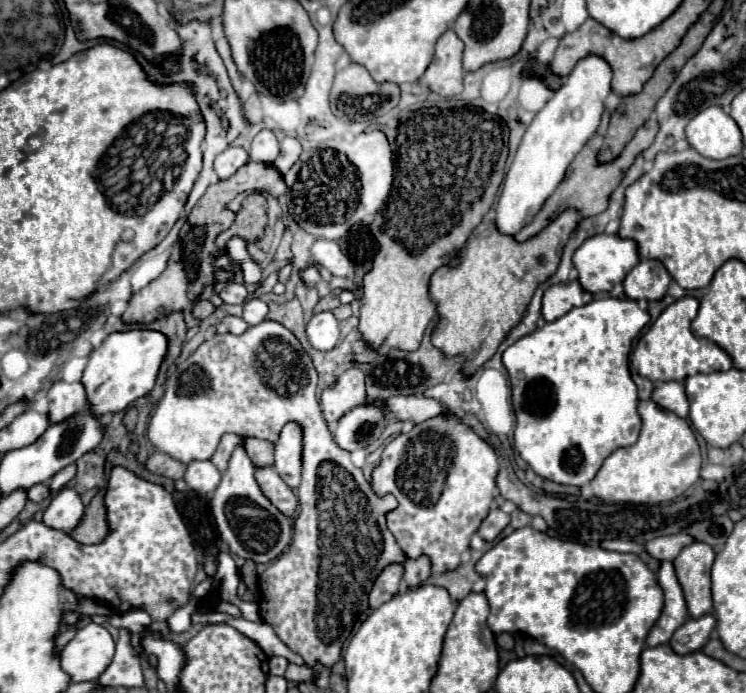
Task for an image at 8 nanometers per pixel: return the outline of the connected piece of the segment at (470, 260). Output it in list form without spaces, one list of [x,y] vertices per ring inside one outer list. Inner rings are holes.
[[[569,207],[527,241],[517,241],[513,235],[501,233],[495,221],[481,223],[459,255],[433,273],[429,293],[437,303],[439,317],[433,343],[445,355],[465,355],[465,375],[491,359],[509,331],[527,315],[527,305],[535,289],[557,271],[563,247],[579,219],[579,211]]]

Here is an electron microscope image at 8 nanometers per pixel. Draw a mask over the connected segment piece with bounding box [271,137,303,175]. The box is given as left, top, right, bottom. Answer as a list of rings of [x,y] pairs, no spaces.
[[[285,137],[285,139],[281,141],[281,153],[279,153],[279,157],[277,157],[271,165],[273,165],[281,175],[285,175],[285,173],[293,167],[293,163],[299,159],[301,151],[303,151],[303,147],[301,147],[301,143],[299,143],[297,139]]]

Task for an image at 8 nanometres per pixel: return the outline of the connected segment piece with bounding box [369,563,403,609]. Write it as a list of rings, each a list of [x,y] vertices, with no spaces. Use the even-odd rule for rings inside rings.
[[[393,563],[393,565],[387,565],[381,575],[377,577],[375,585],[373,585],[373,591],[369,595],[369,605],[371,609],[377,609],[379,605],[387,603],[397,591],[399,591],[399,581],[401,581],[401,575],[403,575],[403,565],[399,563]]]

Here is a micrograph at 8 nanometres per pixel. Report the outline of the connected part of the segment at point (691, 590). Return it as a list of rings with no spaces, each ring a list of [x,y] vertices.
[[[693,541],[673,561],[679,585],[687,601],[689,615],[693,619],[713,611],[711,577],[709,577],[713,559],[715,559],[715,551],[707,543]]]

